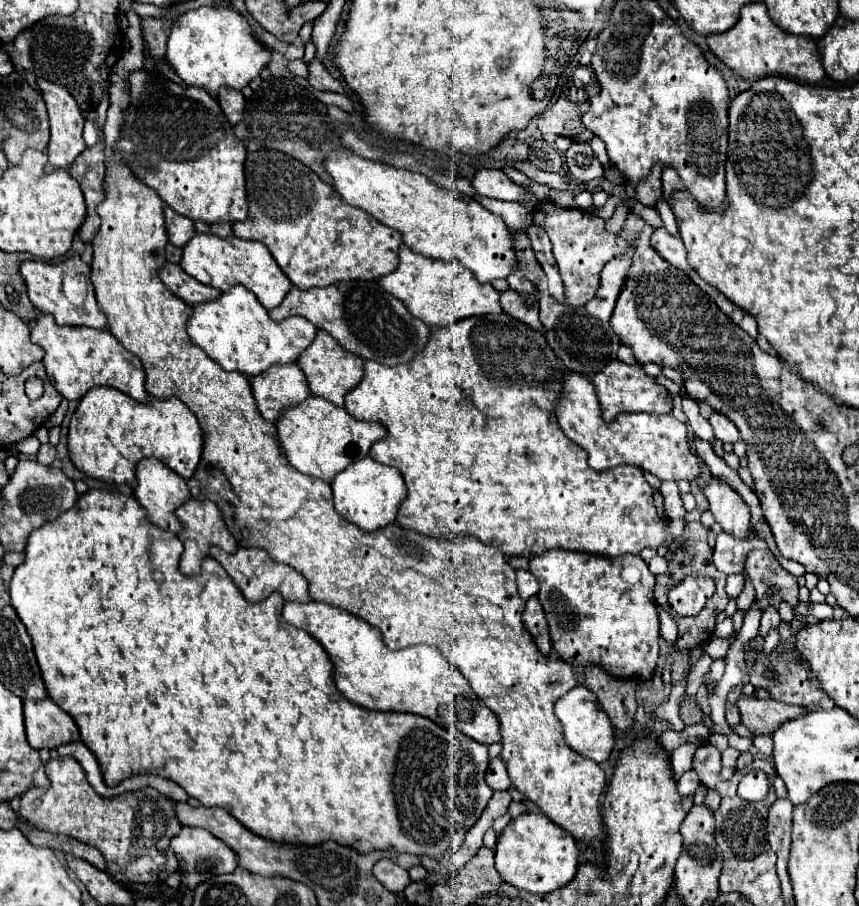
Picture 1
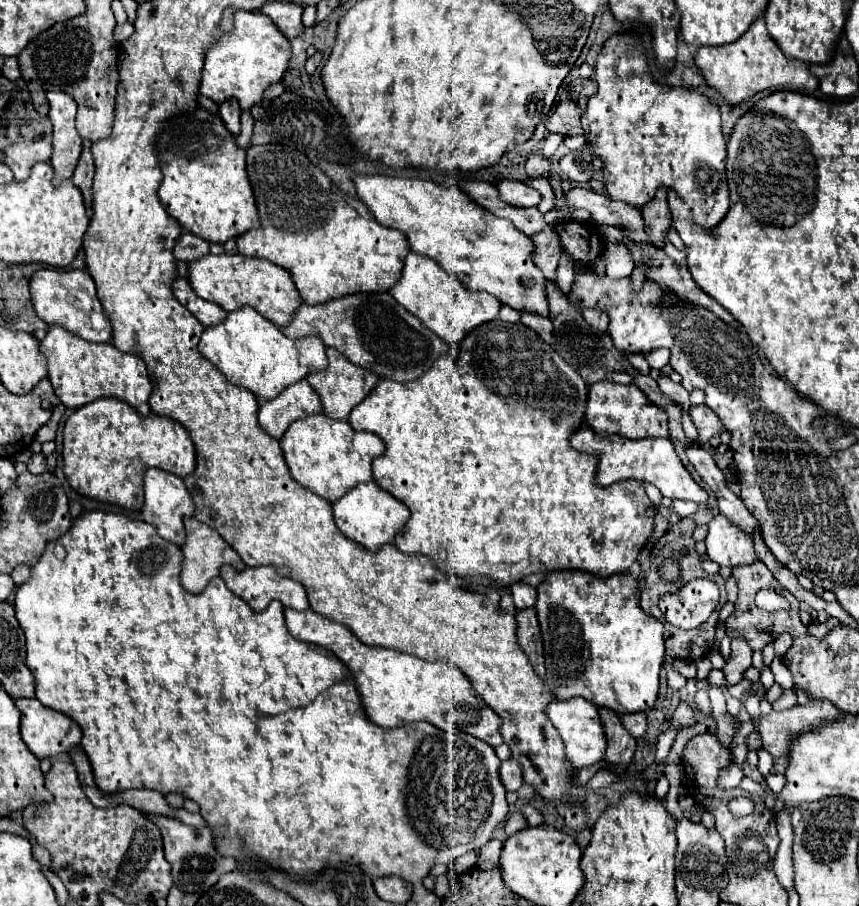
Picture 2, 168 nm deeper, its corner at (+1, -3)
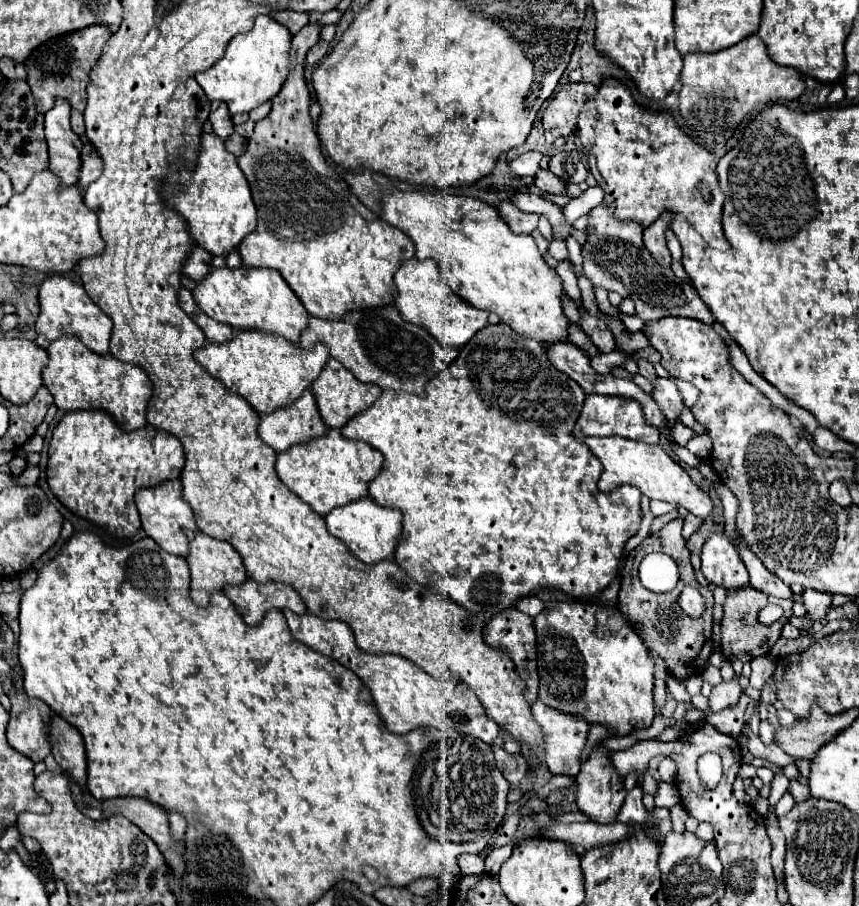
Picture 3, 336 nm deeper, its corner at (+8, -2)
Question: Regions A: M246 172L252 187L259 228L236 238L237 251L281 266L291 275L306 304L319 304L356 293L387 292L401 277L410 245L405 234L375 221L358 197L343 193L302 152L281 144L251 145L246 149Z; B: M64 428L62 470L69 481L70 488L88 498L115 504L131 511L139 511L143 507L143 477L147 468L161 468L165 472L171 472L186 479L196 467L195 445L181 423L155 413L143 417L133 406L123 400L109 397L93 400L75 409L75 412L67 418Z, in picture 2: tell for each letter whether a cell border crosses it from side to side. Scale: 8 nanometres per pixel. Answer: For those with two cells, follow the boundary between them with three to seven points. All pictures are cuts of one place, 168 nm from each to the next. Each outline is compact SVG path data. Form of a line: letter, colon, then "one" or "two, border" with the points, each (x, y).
A: one
B: one

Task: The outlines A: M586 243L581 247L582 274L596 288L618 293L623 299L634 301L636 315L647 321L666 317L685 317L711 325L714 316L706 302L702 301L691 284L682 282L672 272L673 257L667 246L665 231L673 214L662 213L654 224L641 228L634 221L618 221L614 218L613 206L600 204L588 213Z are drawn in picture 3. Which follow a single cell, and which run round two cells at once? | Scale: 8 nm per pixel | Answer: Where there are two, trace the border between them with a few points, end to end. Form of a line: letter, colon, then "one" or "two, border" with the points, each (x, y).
A: two, border (644, 229), (642, 231), (642, 242), (645, 248), (661, 266), (670, 268)

